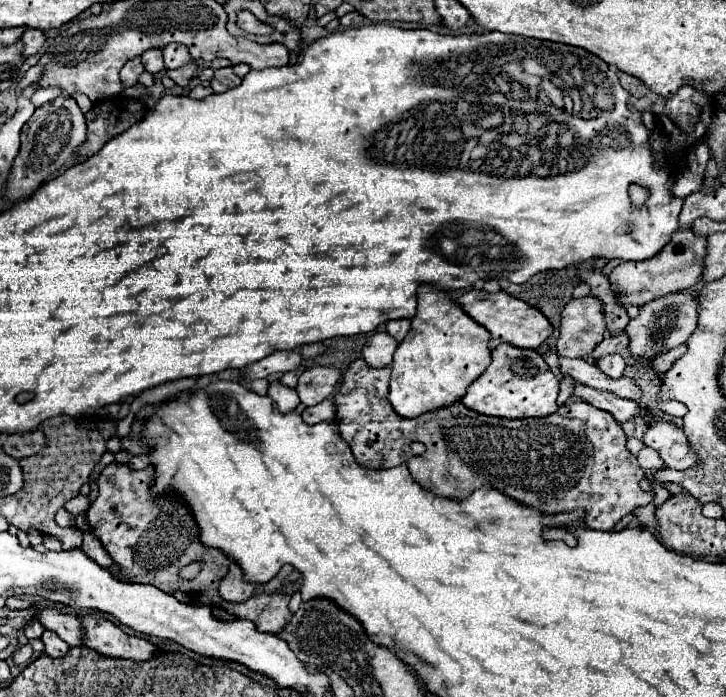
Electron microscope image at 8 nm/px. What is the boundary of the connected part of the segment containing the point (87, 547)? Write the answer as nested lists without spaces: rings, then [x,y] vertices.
[[[90,531],[85,532],[81,548],[87,556],[91,557],[98,565],[107,570],[114,563],[110,555],[101,545],[101,542]]]

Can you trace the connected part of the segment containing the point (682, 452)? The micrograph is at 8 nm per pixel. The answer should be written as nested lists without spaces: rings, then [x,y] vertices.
[[[655,423],[647,427],[643,443],[655,449],[669,469],[687,469],[693,467],[697,461],[685,433],[671,423]]]

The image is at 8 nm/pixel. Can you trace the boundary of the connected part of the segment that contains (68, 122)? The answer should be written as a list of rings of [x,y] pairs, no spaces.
[[[57,97],[55,101],[37,107],[31,119],[21,129],[21,151],[15,157],[13,171],[7,179],[5,205],[11,207],[15,201],[29,197],[39,183],[47,181],[53,173],[57,173],[67,163],[67,159],[77,151],[77,147],[85,141],[85,133],[87,123],[75,99]]]

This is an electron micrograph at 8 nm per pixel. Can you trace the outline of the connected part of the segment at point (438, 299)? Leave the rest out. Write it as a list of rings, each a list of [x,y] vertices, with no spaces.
[[[419,285],[417,291],[417,313],[411,319],[411,329],[405,335],[405,339],[399,343],[393,363],[391,363],[391,383],[389,383],[389,401],[393,409],[403,417],[415,417],[423,411],[433,411],[433,407],[445,407],[455,401],[459,401],[469,383],[475,381],[491,363],[491,351],[487,347],[491,335],[487,335],[485,327],[479,327],[465,311],[461,311],[461,305],[449,297],[447,291],[435,287],[435,285]]]

